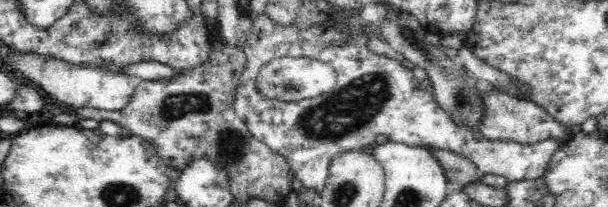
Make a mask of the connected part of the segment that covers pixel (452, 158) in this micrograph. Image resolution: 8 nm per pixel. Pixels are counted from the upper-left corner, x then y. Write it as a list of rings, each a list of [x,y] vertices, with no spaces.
[[[430,147],[429,151],[444,169],[449,182],[456,183],[460,188],[472,182],[481,182],[482,175],[479,175],[478,168],[470,160],[434,147]]]

